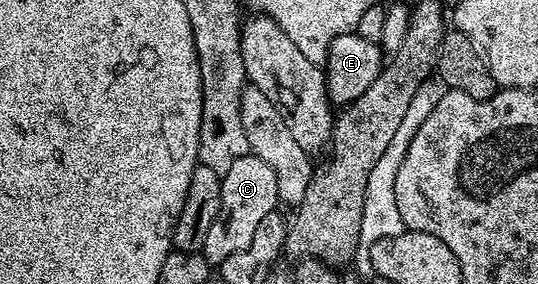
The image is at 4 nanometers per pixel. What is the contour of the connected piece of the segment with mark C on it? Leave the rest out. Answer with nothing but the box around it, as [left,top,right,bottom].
[203,154,280,266]

